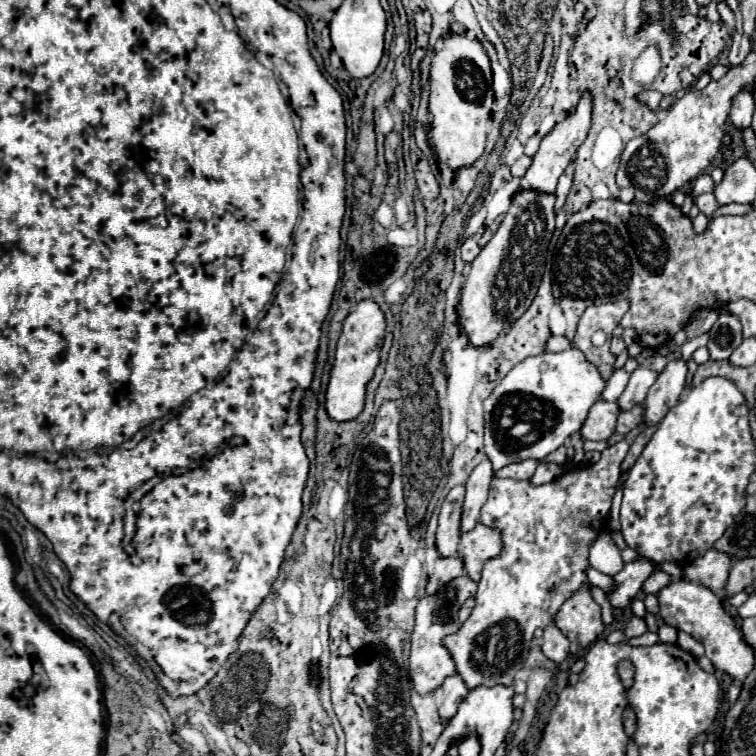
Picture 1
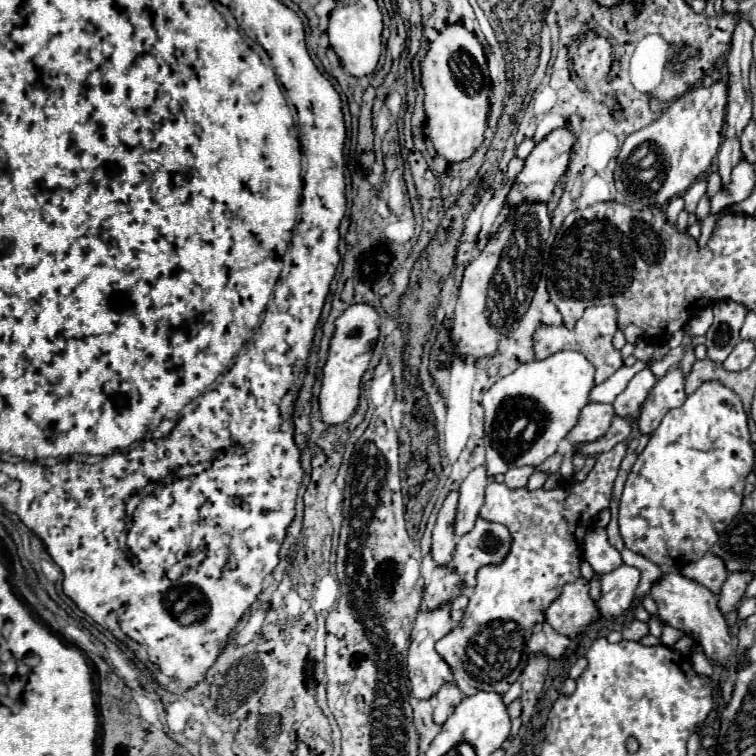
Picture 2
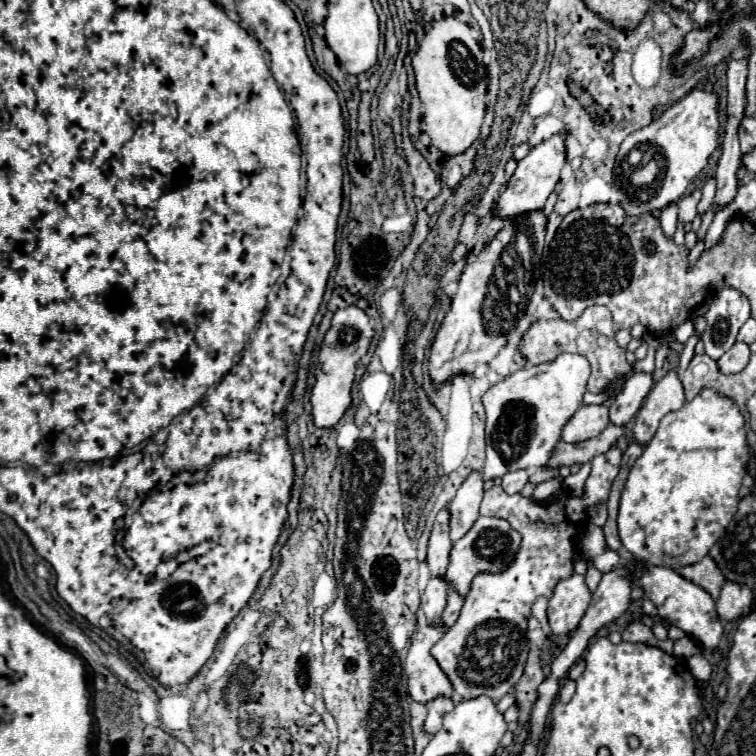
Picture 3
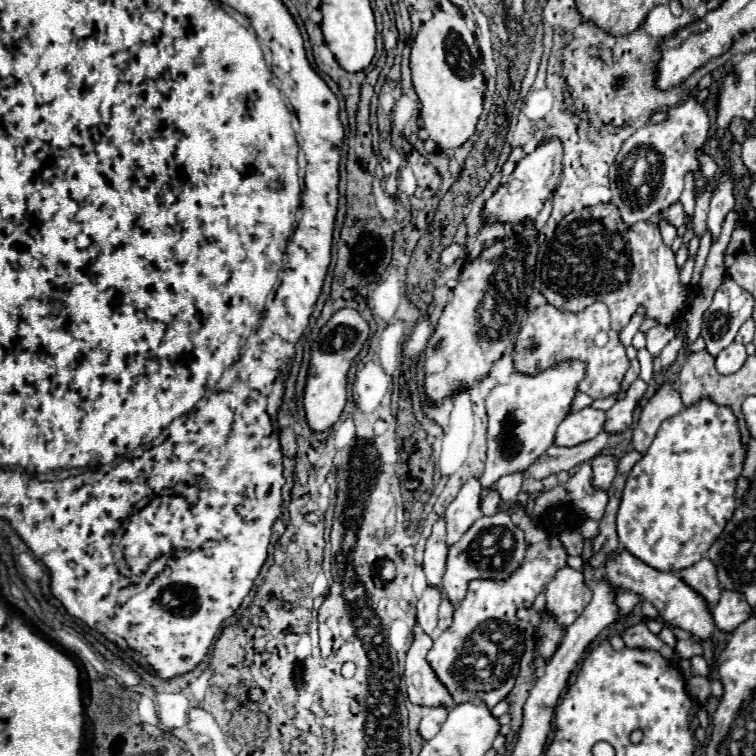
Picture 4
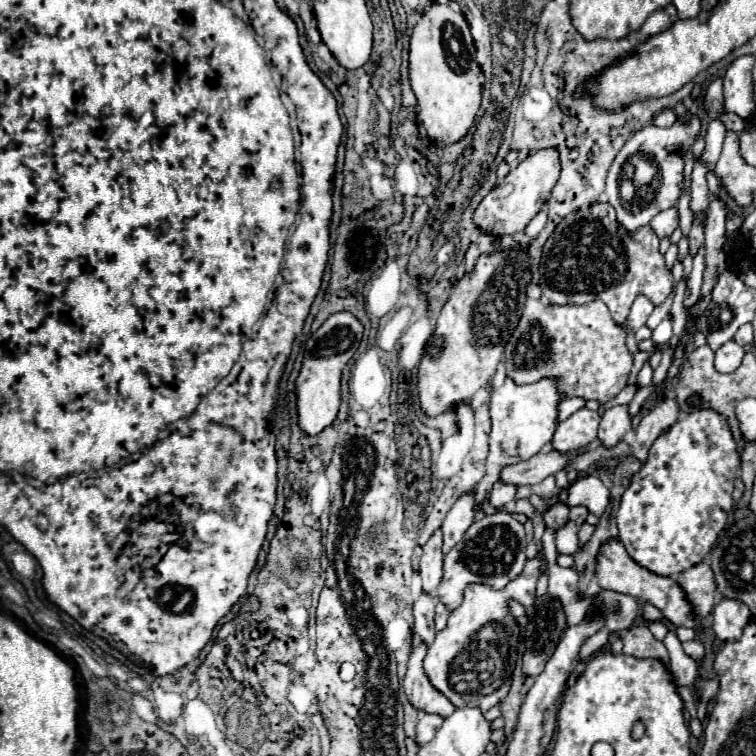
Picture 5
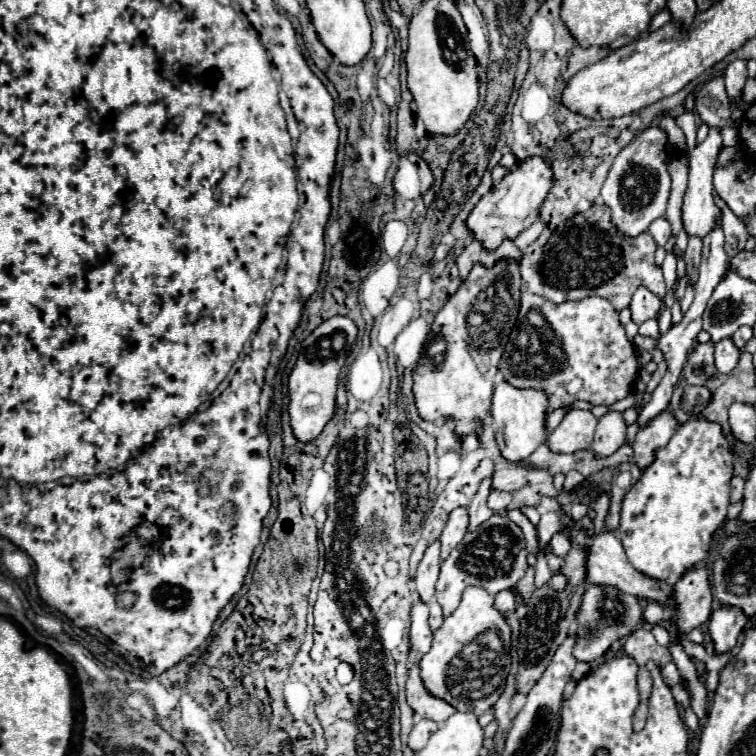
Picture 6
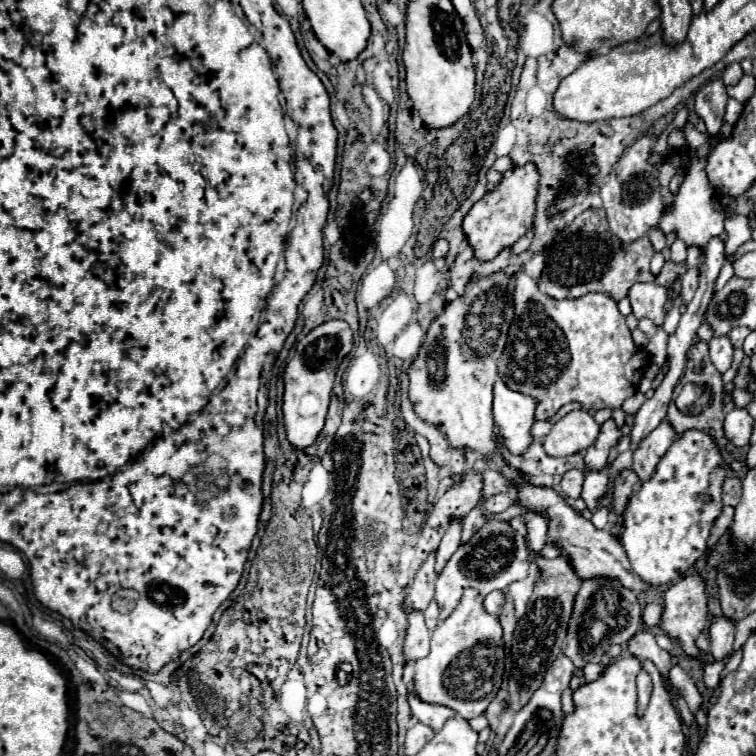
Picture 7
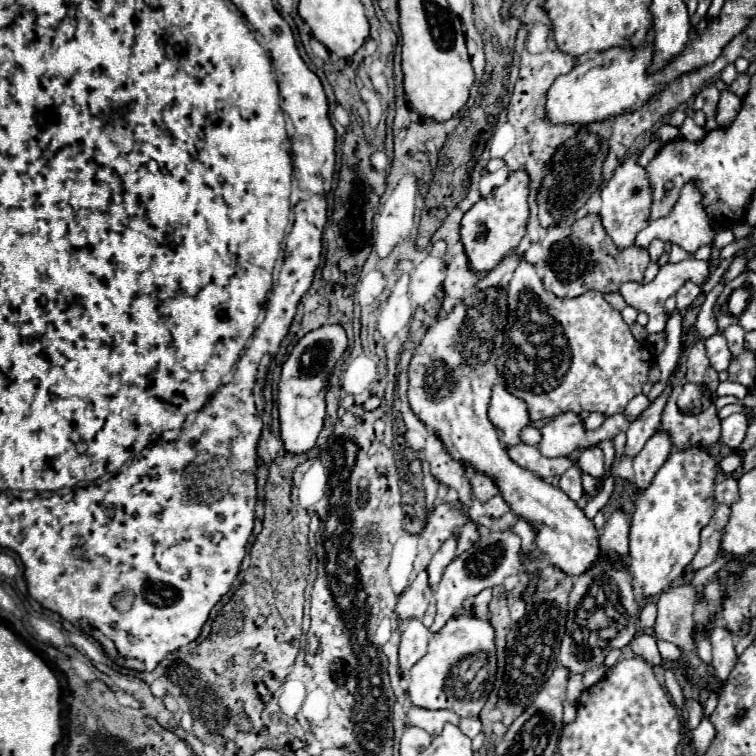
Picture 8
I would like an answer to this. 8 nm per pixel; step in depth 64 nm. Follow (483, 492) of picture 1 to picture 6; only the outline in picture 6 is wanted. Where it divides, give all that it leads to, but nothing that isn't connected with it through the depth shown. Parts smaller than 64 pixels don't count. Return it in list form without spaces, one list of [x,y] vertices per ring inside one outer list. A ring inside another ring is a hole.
[[[456,508],[450,516],[448,516],[448,524],[440,536],[440,544],[442,544],[442,552],[440,558],[446,560],[448,554],[460,544],[460,540],[466,534],[466,526],[468,526],[468,512],[466,508]]]

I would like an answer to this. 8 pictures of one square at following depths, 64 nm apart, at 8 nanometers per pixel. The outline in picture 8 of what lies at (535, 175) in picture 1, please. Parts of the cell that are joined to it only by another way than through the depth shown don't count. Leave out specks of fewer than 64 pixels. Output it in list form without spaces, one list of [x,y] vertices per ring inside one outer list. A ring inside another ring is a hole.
[[[512,172],[508,180],[496,188],[488,198],[476,202],[462,218],[460,242],[474,272],[494,270],[512,250],[518,248],[528,220],[528,174]]]

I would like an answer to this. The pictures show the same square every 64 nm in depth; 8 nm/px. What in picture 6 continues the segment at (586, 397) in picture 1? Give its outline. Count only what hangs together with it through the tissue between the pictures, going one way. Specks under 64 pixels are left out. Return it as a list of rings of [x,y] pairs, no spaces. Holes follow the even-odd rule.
[[[500,382],[494,388],[494,398],[492,398],[492,420],[498,426],[496,432],[496,440],[498,446],[504,454],[504,458],[508,460],[524,460],[528,458],[540,444],[546,442],[548,430],[544,428],[544,420],[546,420],[546,406],[548,406],[548,398],[544,396],[544,392],[536,392],[536,390],[520,390],[520,388],[512,388],[508,382]],[[486,478],[482,484],[480,484],[480,490],[476,494],[476,498],[472,500],[470,508],[468,508],[468,532],[476,530],[482,522],[486,522],[494,512],[486,506],[486,498],[490,494],[490,478]]]

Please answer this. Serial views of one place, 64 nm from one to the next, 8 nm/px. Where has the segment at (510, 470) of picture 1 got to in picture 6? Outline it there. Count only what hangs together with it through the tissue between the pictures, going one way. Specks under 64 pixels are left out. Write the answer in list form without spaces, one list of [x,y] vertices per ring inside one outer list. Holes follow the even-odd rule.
[[[492,490],[490,496],[488,496],[488,508],[492,512],[502,512],[510,504],[510,500],[512,500],[510,492],[496,492],[496,490]]]

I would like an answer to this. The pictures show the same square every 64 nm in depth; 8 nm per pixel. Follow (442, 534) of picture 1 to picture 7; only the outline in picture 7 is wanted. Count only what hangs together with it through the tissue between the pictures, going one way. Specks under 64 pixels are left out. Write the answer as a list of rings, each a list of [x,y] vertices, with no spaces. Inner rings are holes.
[[[430,554],[428,560],[422,564],[418,574],[414,576],[412,586],[406,590],[406,598],[402,608],[404,610],[420,610],[424,612],[428,604],[434,598],[434,582],[436,582],[436,572],[434,572],[434,560],[436,554]]]

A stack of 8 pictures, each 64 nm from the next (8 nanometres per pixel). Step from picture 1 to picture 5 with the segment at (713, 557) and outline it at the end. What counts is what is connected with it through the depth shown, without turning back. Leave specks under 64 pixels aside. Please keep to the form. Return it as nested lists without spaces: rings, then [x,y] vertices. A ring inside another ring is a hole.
[[[700,562],[688,568],[688,572],[682,572],[678,576],[678,584],[686,592],[686,600],[692,604],[694,618],[696,620],[706,618],[712,612],[714,596],[718,594],[712,568],[706,562]]]

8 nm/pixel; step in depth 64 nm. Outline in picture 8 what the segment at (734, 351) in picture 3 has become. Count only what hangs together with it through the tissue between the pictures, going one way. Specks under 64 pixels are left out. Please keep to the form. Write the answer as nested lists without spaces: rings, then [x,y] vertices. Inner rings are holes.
[[[722,334],[710,336],[710,338],[706,338],[704,346],[706,346],[706,356],[710,360],[710,366],[718,372],[726,370],[730,364],[730,352],[728,352],[728,344],[726,344],[724,336]]]

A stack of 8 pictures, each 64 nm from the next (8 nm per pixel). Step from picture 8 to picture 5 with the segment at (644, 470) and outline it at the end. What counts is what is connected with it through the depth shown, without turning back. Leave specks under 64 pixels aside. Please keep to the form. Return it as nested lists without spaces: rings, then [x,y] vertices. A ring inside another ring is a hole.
[[[664,398],[664,402],[658,402],[652,410],[648,410],[636,430],[636,442],[632,446],[634,458],[646,462],[648,450],[654,444],[654,440],[666,434],[676,424],[678,416],[680,416],[678,404],[672,398]]]

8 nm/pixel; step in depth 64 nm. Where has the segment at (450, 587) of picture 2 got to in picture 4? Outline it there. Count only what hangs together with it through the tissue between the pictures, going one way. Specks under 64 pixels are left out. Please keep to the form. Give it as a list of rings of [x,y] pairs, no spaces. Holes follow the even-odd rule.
[[[426,588],[416,604],[416,622],[424,634],[436,636],[436,622],[438,622],[438,606],[442,602],[438,588]]]

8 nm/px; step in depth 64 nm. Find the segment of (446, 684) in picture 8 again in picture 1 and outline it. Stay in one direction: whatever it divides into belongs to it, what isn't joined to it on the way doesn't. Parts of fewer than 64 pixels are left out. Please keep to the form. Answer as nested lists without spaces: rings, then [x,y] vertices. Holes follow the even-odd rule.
[[[620,440],[618,444],[606,448],[594,466],[574,466],[556,480],[542,486],[532,486],[528,480],[492,480],[488,500],[480,510],[480,522],[492,528],[500,528],[504,536],[504,552],[496,560],[488,560],[484,564],[478,590],[474,594],[476,606],[472,608],[468,620],[456,634],[450,634],[442,640],[442,646],[450,652],[456,664],[456,674],[462,676],[468,690],[478,686],[512,686],[516,674],[524,668],[534,630],[550,626],[556,608],[560,608],[560,604],[564,604],[564,600],[572,596],[580,584],[586,584],[588,550],[598,532],[604,530],[602,526],[610,512],[620,478],[620,464],[628,454],[628,448],[630,444]]]

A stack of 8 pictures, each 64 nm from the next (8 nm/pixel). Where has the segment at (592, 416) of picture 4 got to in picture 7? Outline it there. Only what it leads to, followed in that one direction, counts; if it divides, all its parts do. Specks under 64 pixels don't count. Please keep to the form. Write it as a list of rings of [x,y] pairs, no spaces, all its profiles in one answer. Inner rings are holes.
[[[572,410],[550,428],[542,446],[548,456],[570,456],[590,448],[598,434],[600,426],[586,410]]]

